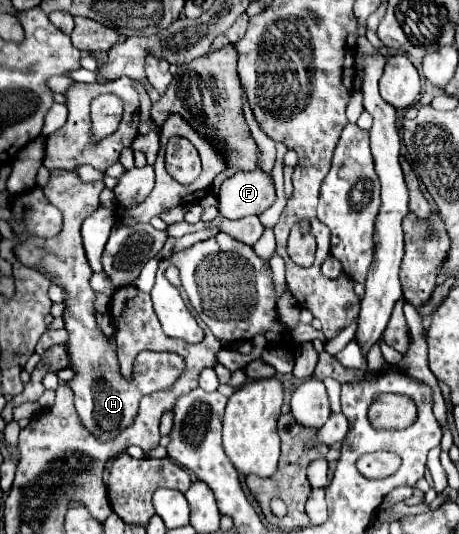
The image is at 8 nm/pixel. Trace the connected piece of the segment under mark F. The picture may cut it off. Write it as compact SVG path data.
M256 167L256 171L236 171L222 183L218 201L218 211L228 219L260 215L276 201L274 181L262 167Z

